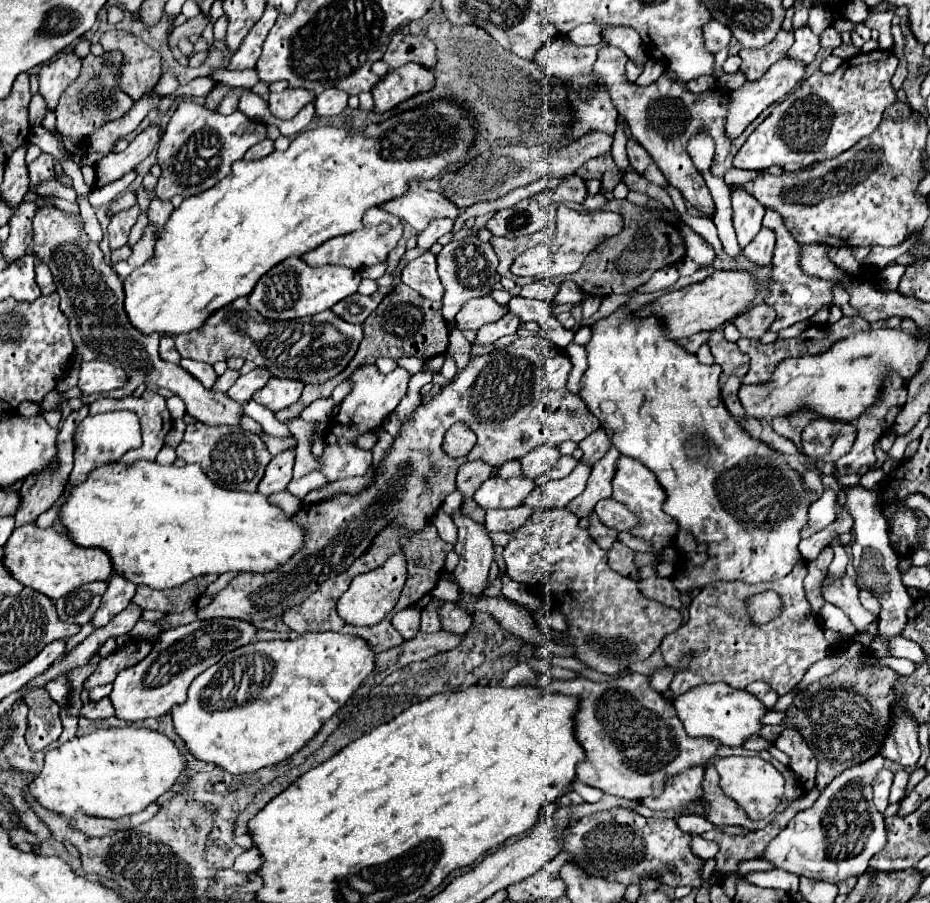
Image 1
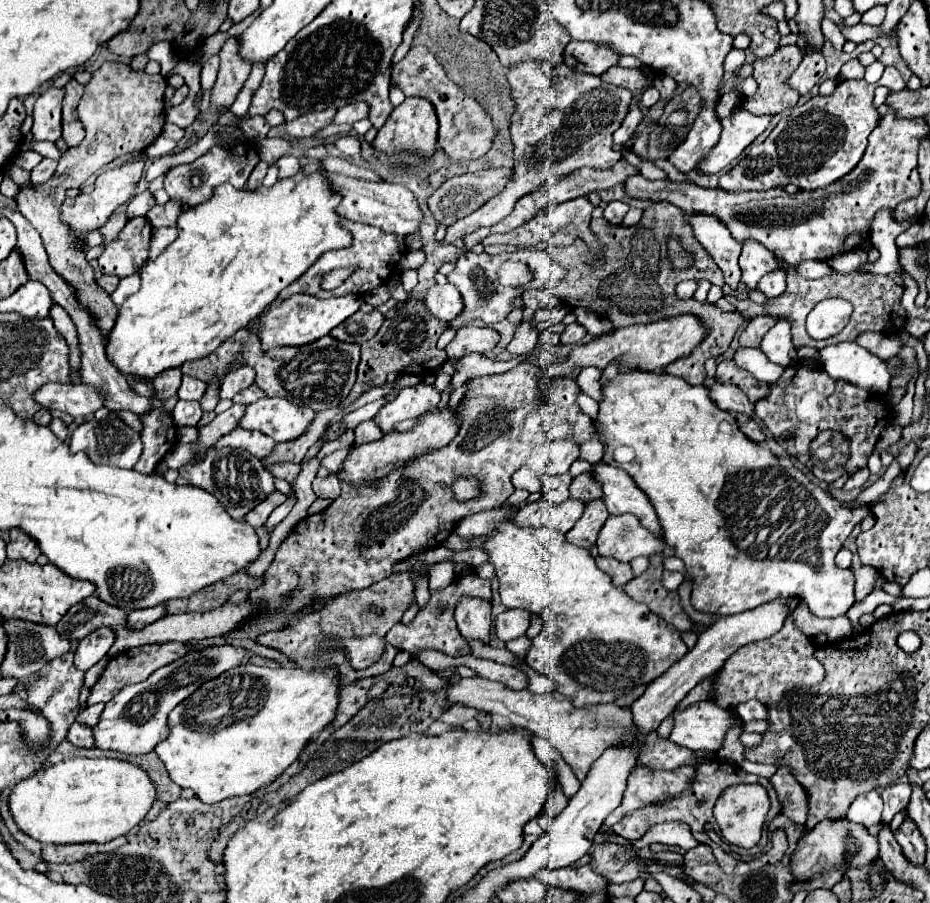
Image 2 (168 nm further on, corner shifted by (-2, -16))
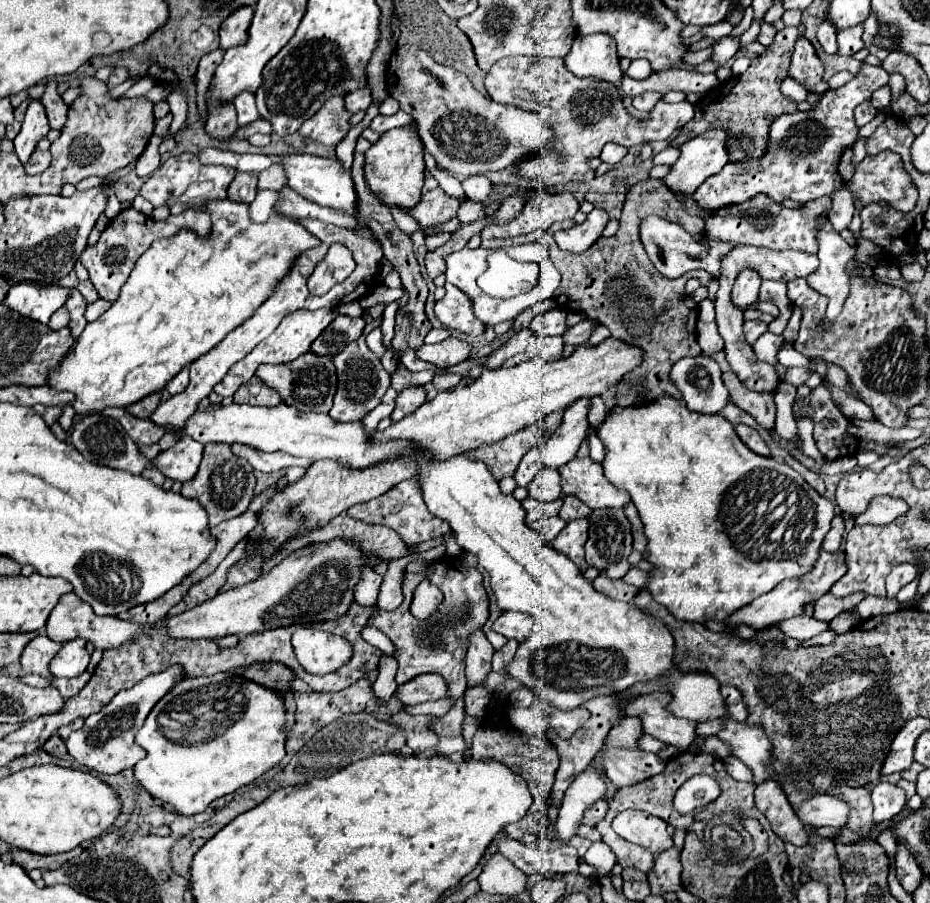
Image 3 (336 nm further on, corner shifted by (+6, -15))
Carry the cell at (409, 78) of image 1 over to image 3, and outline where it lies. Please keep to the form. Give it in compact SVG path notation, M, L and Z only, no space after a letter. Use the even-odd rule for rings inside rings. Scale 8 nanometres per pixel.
M407 123L403 127L385 131L379 137L379 141L373 143L369 151L365 151L365 175L367 175L367 183L371 185L371 191L379 195L379 199L383 199L383 203L387 205L413 209L421 199L421 187L425 177L423 153L425 153L425 147L417 133L415 123Z

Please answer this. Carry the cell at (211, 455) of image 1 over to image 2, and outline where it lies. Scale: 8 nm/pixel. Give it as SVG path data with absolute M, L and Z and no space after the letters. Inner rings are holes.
M209 448L205 460L197 464L187 464L179 470L191 486L211 492L235 520L241 520L249 510L253 510L261 500L265 500L273 490L273 476L263 468L263 464L245 450L239 448Z

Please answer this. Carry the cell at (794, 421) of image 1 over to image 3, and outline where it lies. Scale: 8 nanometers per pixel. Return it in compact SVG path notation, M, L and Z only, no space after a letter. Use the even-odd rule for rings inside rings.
M825 383L817 385L815 389L809 391L807 397L803 399L795 399L793 403L793 411L803 415L803 417L809 417L815 425L815 431L813 431L813 437L815 437L815 443L817 443L817 449L821 451L821 455L829 461L835 461L835 459L841 459L841 457L847 457L847 455L855 455L859 451L859 443L861 439L853 437L847 433L849 429L849 423L851 419L843 415L843 411L839 409L839 405L833 401L833 395L831 391L827 389ZM839 455L839 457L837 457Z

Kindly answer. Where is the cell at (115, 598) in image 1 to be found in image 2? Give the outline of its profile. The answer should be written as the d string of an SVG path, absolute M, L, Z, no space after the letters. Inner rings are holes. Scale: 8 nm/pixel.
M99 628L85 636L77 650L75 650L75 668L81 672L87 672L91 666L95 666L103 656L107 656L109 648L113 644L113 632L107 628Z

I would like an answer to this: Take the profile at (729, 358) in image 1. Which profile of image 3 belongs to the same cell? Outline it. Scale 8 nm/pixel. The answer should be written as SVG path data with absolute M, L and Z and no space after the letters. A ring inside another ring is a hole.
M733 371L723 373L723 383L729 389L731 401L743 411L747 411L759 425L763 425L765 429L775 425L775 401L773 401L775 395L773 393L749 391Z

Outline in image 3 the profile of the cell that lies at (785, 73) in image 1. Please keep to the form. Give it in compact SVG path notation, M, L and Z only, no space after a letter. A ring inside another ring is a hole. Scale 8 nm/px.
M709 129L703 135L693 137L681 145L681 157L663 179L665 185L675 193L691 195L709 177L723 169L729 161L727 151L729 131Z

